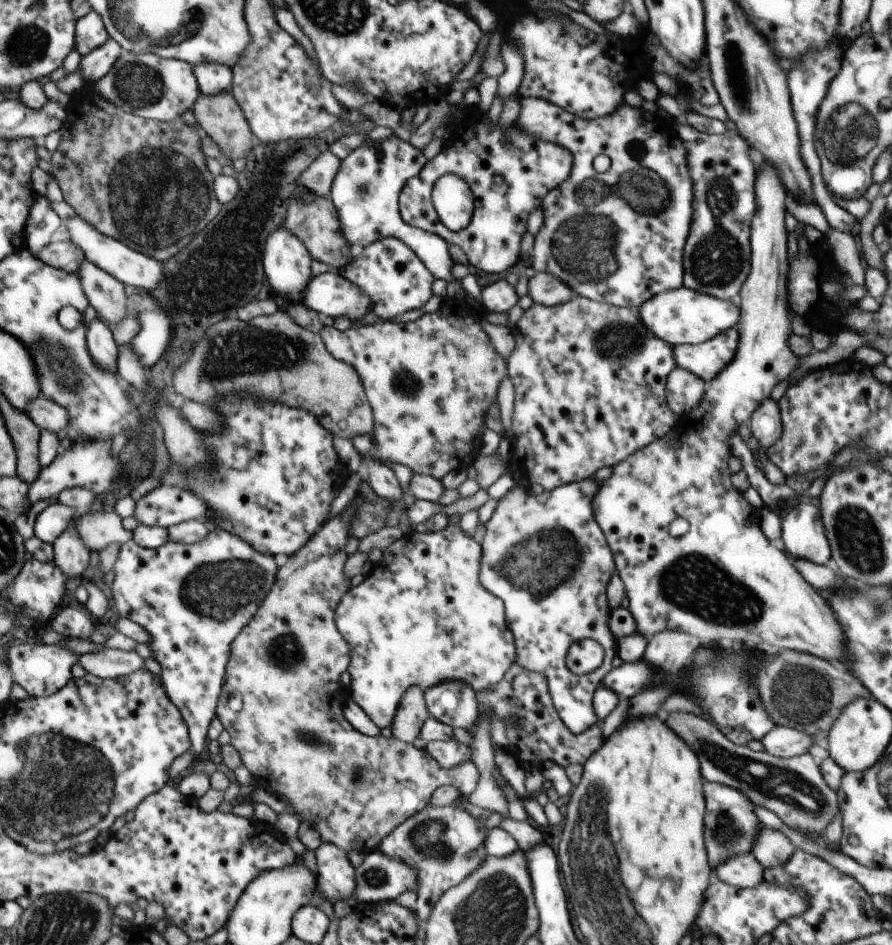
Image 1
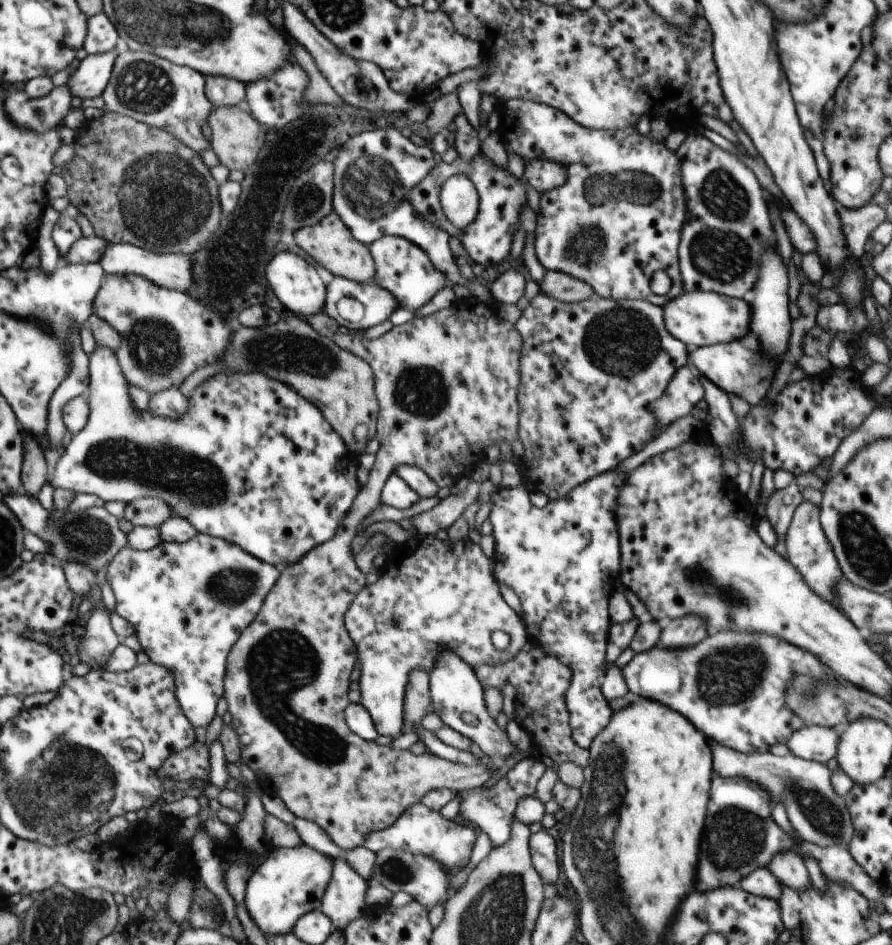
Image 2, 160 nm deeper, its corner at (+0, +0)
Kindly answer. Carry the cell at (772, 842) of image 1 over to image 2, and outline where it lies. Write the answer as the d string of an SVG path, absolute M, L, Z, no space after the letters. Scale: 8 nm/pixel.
M800 851L780 853L767 868L783 886L797 891L807 891L811 886L810 875Z

